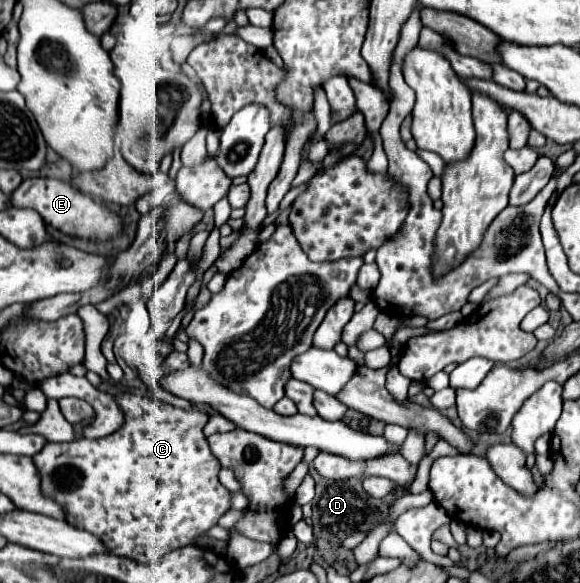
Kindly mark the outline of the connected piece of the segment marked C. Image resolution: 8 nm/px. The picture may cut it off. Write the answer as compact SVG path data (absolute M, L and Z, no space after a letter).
M119 392L115 394L115 402L119 404L121 412L123 412L123 424L119 430L115 430L113 434L99 438L99 440L73 440L73 442L63 442L63 444L53 444L49 442L39 456L33 456L35 466L39 468L39 476L41 476L41 492L47 498L53 498L57 504L61 504L63 512L67 512L65 522L67 524L75 524L75 528L87 528L87 532L91 532L93 536L99 536L99 540L103 540L103 544L107 544L107 554L111 556L123 556L135 562L151 562L151 560L159 560L161 556L165 556L167 552L193 544L195 538L203 532L207 532L209 528L213 528L219 520L219 516L223 516L229 510L229 490L225 486L221 486L217 474L219 474L219 460L211 454L207 440L203 436L203 426L207 422L207 416L195 410L181 410L175 408L171 404L165 404L161 400L155 400L151 396L139 396L139 394L131 394L131 392Z

